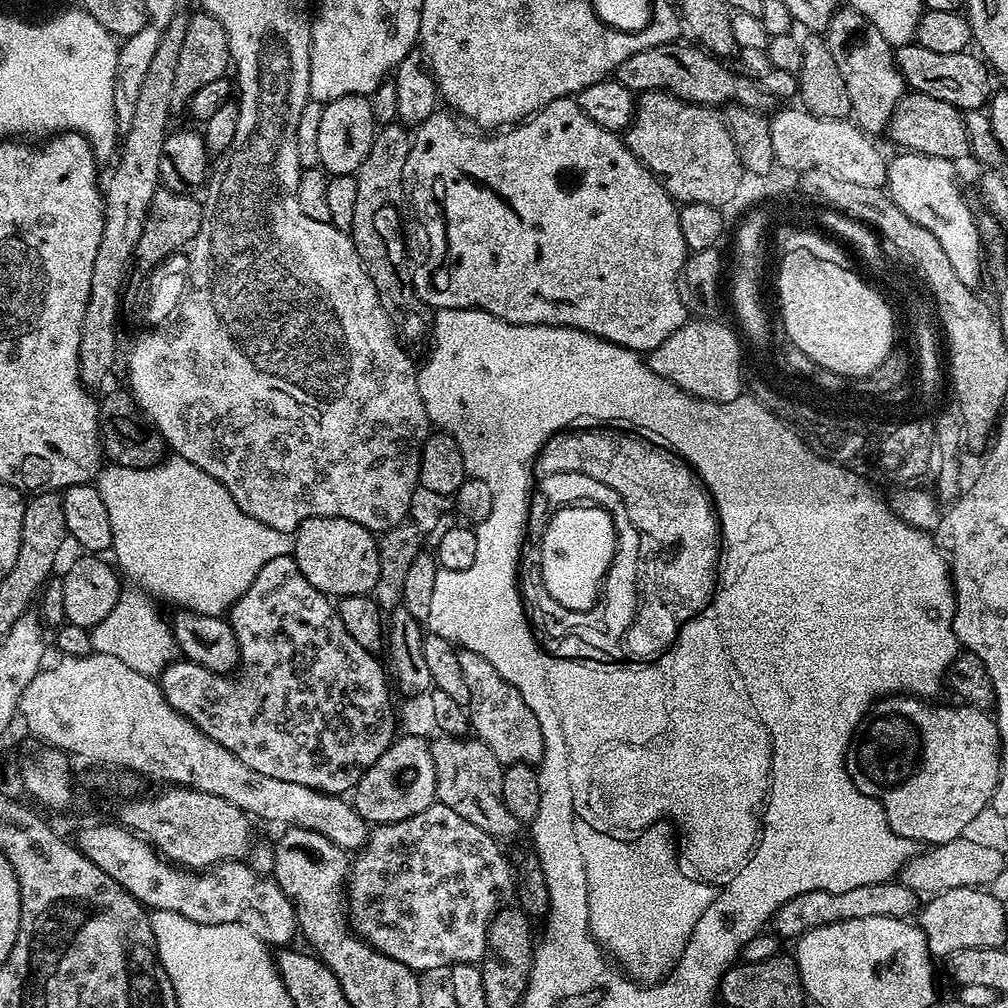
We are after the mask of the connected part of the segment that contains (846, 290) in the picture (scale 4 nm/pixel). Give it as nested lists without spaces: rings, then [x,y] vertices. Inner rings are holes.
[[[796,252],[796,256],[788,256],[788,260],[784,260],[782,265],[782,318],[788,319],[790,340],[795,342],[798,348],[806,353],[808,358],[820,360],[821,364],[827,368],[837,368],[840,374],[867,374],[868,368],[873,368],[876,364],[876,360],[883,358],[884,352],[887,351],[889,343],[889,323],[887,321],[887,311],[880,300],[877,300],[876,296],[873,296],[872,292],[868,290],[868,285],[861,280],[856,280],[858,275],[859,273],[852,276],[849,275],[848,272],[840,272],[840,268],[836,268],[836,264],[820,264],[820,260],[812,260],[812,256],[804,256],[804,252]]]

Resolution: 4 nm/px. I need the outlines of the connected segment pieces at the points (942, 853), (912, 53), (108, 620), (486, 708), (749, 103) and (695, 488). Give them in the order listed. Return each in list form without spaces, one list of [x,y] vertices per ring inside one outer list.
[[[961,838],[945,844],[935,845],[931,850],[917,851],[904,863],[898,877],[899,883],[905,884],[918,894],[945,892],[955,888],[984,888],[992,886],[1004,872],[1004,856],[988,844],[979,844],[976,840]]]
[[[913,42],[899,45],[894,55],[905,85],[911,91],[930,94],[930,98],[942,98],[942,102],[950,102],[961,110],[980,110],[989,103],[994,85],[988,81],[989,65],[984,65],[978,57],[971,56],[970,53],[971,51],[965,50],[958,54],[938,54]]]
[[[121,595],[114,610],[90,631],[93,652],[110,654],[110,658],[118,658],[118,662],[130,666],[130,670],[138,670],[143,676],[159,677],[178,652],[169,621],[163,620],[144,596]]]
[[[461,651],[458,658],[462,674],[466,677],[466,686],[470,689],[470,698],[466,705],[470,728],[483,744],[494,750],[494,758],[507,766],[509,764],[539,765],[544,758],[544,739],[542,726],[534,718],[534,710],[526,706],[522,694],[486,658],[473,652]]]
[[[688,42],[659,44],[653,48],[638,50],[638,54],[630,54],[630,58],[623,60],[616,68],[614,78],[634,94],[665,91],[677,100],[685,100],[688,104],[705,106],[740,104],[744,108],[764,110],[767,109],[768,103],[773,103],[774,97],[765,92],[764,87],[751,75],[740,70],[735,72],[724,64],[727,63],[723,59]]]
[[[604,426],[585,428],[588,428],[585,432],[565,430],[554,433],[541,446],[536,456],[535,475],[543,478],[550,474],[586,474],[586,478],[594,478],[594,482],[610,486],[610,490],[614,490],[614,494],[622,498],[626,514],[630,514],[634,526],[641,534],[645,537],[653,536],[654,539],[668,544],[664,546],[674,546],[676,564],[668,568],[668,588],[710,588],[710,584],[706,584],[704,580],[708,580],[708,574],[714,573],[720,565],[715,559],[716,551],[719,550],[722,541],[720,521],[714,501],[692,465],[677,458],[663,447],[636,444],[636,440],[624,440],[624,436],[607,436]]]

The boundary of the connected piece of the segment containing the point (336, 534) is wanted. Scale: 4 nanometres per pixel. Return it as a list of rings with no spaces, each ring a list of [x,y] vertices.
[[[315,516],[303,520],[294,533],[294,559],[306,582],[329,598],[375,593],[380,577],[377,537],[366,526],[350,522],[350,518]]]

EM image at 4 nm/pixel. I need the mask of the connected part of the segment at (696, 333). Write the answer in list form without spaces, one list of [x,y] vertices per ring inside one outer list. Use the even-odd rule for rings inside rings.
[[[689,319],[662,346],[647,353],[646,362],[650,370],[654,370],[662,378],[678,386],[683,392],[697,396],[703,400],[714,402],[730,402],[742,395],[744,384],[737,364],[736,341],[731,330],[718,325],[718,319]]]

